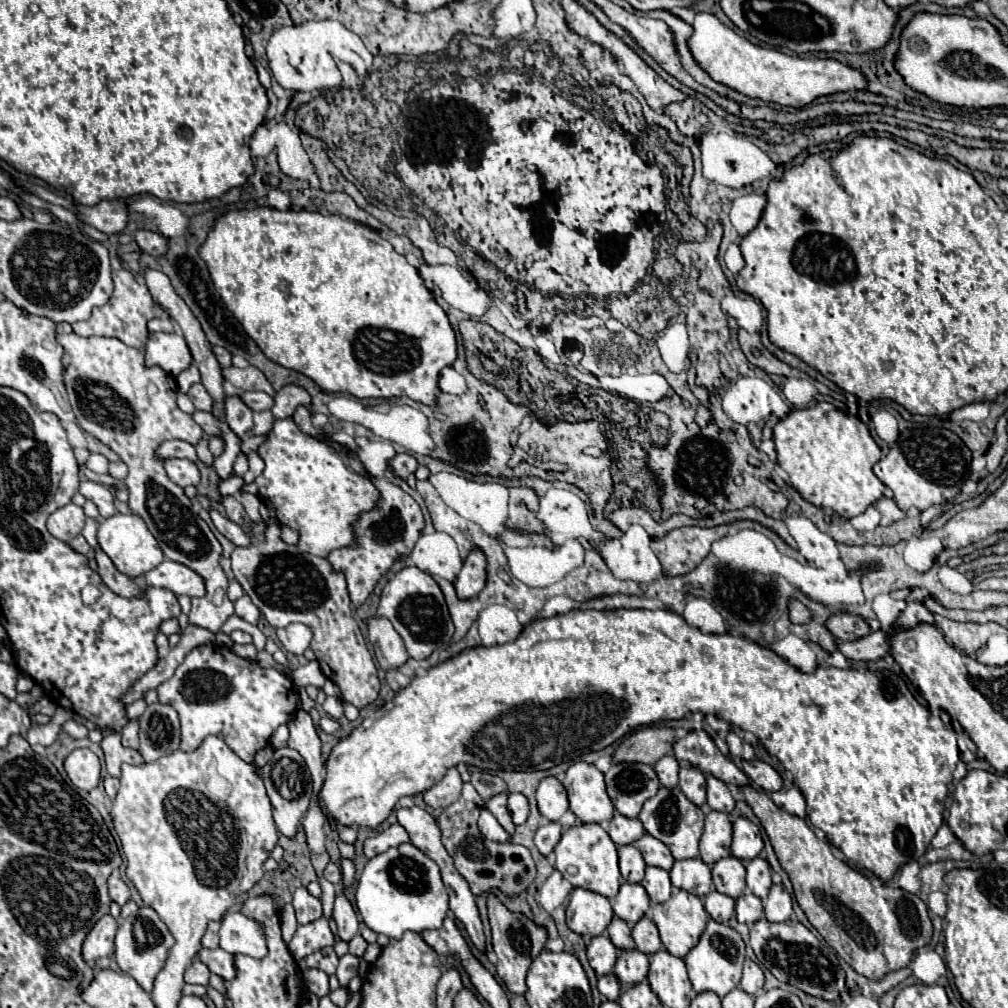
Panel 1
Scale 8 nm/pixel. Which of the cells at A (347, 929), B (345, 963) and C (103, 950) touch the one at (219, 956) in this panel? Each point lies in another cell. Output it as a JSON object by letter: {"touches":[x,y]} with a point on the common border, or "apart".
{"A":"apart","B":"apart","C":"apart"}

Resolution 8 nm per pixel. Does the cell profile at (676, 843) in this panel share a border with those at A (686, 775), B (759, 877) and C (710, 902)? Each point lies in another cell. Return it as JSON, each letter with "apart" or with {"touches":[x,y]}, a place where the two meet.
{"A":{"touches":[689,799]},"B":"apart","C":"apart"}

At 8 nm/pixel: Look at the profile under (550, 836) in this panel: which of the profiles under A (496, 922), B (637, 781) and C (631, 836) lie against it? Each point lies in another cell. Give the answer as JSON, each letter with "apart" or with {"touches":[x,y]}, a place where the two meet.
{"A":"apart","B":"apart","C":"apart"}

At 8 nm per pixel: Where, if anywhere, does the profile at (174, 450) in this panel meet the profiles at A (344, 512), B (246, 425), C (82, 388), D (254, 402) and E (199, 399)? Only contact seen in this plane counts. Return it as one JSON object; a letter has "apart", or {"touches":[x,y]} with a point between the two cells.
{"A":"apart","B":"apart","C":{"touches":[166,441]},"D":"apart","E":"apart"}

